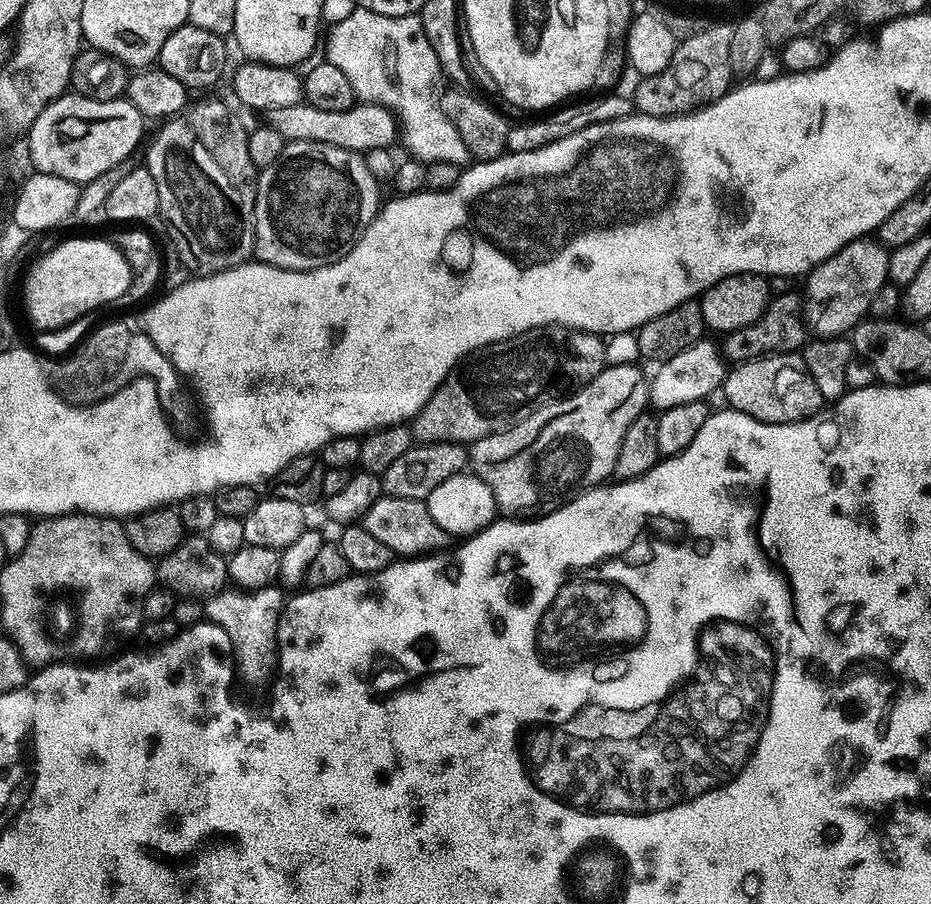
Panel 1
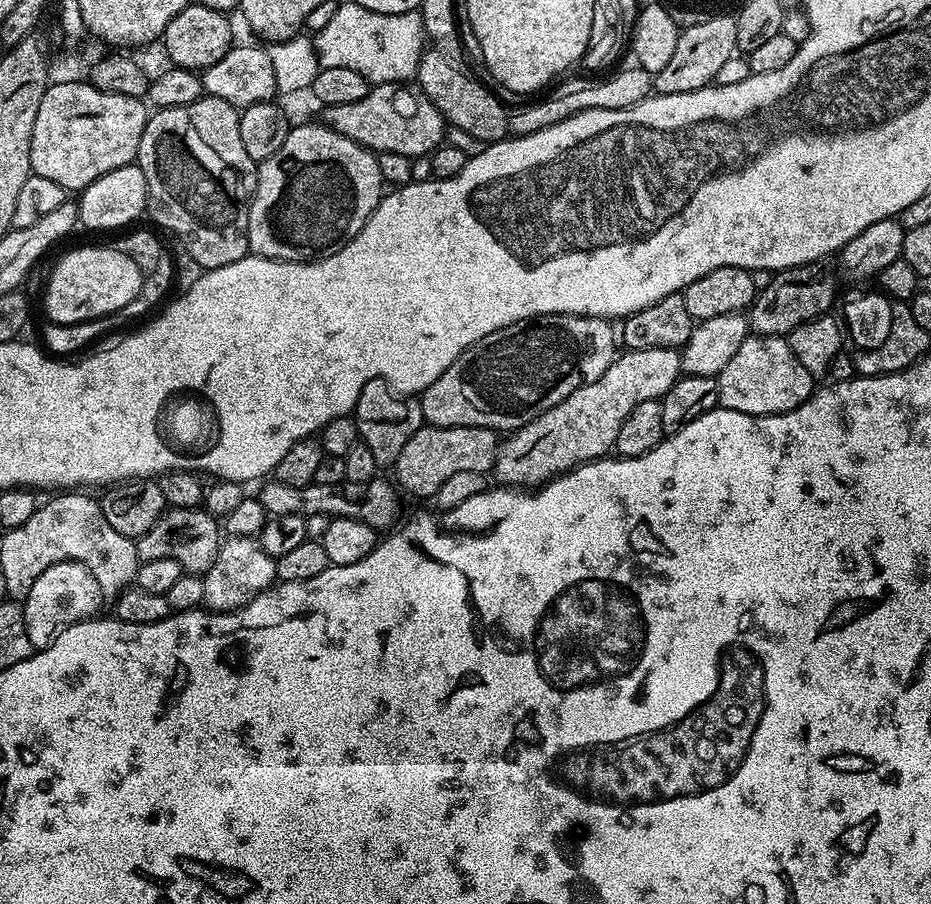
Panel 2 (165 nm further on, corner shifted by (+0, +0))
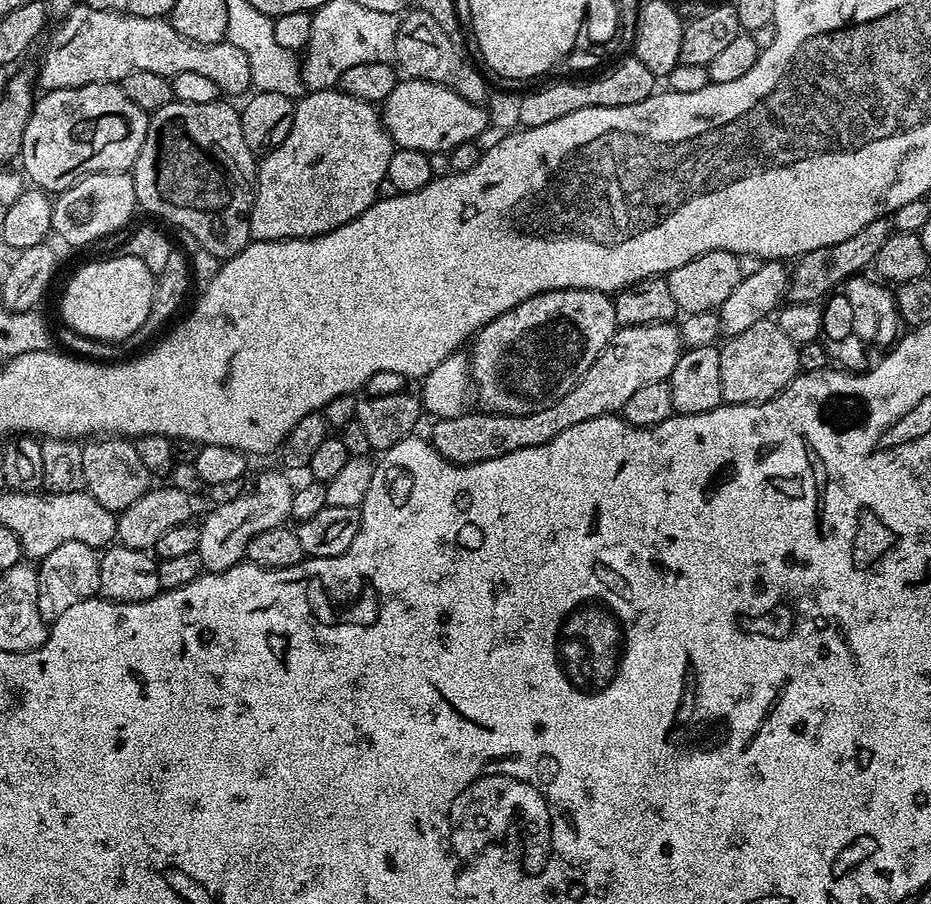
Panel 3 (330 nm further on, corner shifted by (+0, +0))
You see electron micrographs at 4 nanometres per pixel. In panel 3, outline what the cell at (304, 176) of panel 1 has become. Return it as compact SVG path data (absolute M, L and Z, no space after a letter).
M336 88L299 97L294 126L290 126L286 142L267 153L256 169L256 195L250 214L252 240L306 240L358 218L381 195L380 183L385 183L393 151L392 139L384 129L377 105L362 102Z

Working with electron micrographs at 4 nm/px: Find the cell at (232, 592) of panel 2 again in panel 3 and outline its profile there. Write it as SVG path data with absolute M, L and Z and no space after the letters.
M283 471L280 472L262 473L249 492L247 489L230 502L215 505L212 513L204 521L199 521L200 537L195 551L202 558L205 572L221 572L241 563L247 557L248 543L254 537L266 530L281 527L291 517L290 502L294 484L283 476Z

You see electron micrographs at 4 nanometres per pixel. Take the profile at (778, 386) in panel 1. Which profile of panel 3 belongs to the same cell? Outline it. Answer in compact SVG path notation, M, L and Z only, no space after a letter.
M769 318L725 339L720 348L722 400L726 404L761 404L772 400L800 372L799 347Z

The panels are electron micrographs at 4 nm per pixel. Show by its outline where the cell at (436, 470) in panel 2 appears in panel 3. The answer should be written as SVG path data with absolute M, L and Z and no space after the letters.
M675 323L617 327L602 354L598 354L594 366L590 366L590 370L578 378L574 390L562 394L554 406L534 410L534 414L465 410L460 416L437 419L433 423L436 425L430 433L432 445L451 464L463 465L502 458L502 454L514 454L514 450L526 450L526 446L542 446L542 442L558 438L562 430L570 430L570 426L578 426L578 422L619 413L642 386L659 380L667 381L681 353L680 330Z

